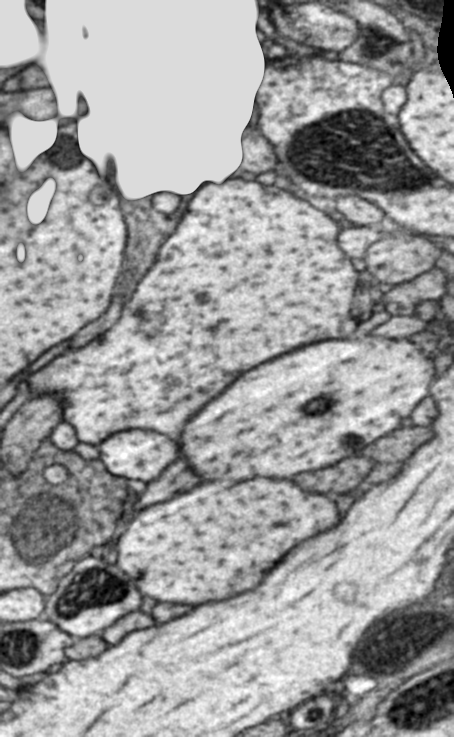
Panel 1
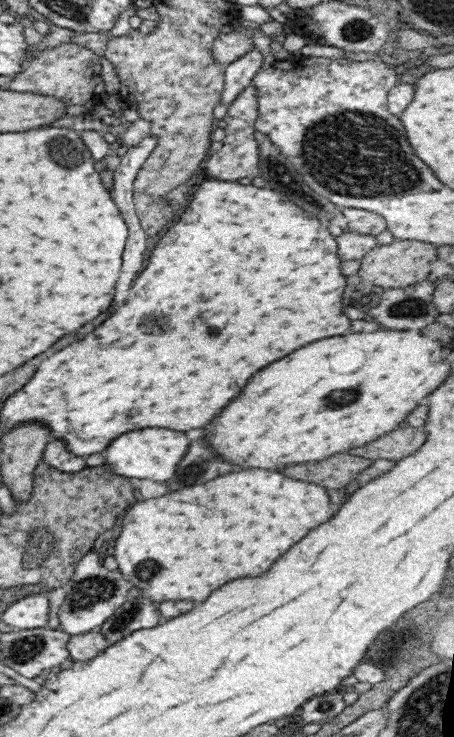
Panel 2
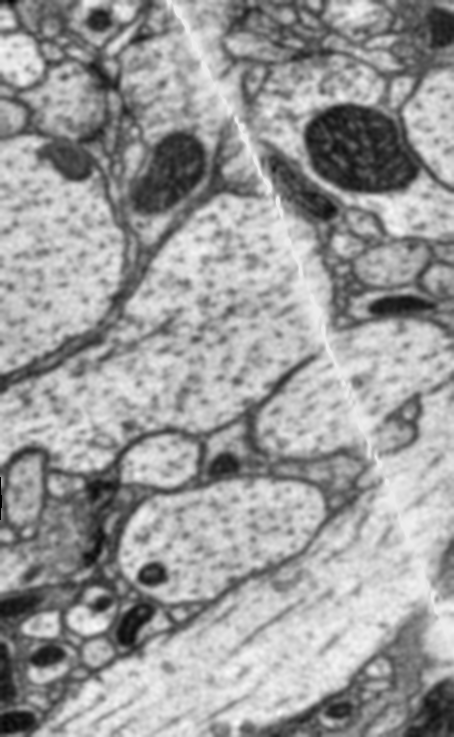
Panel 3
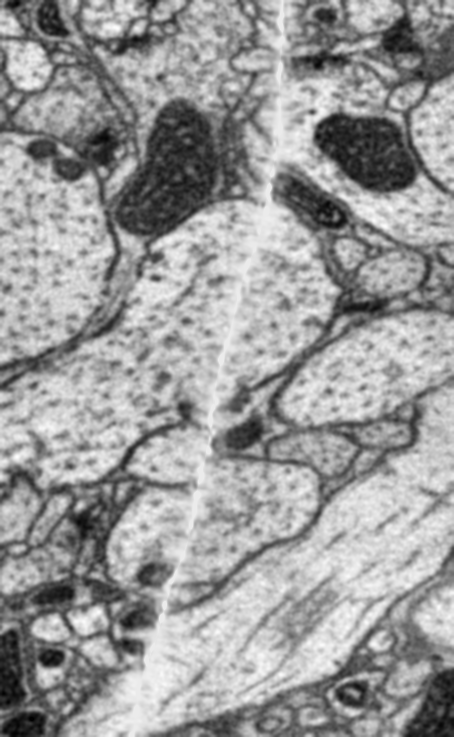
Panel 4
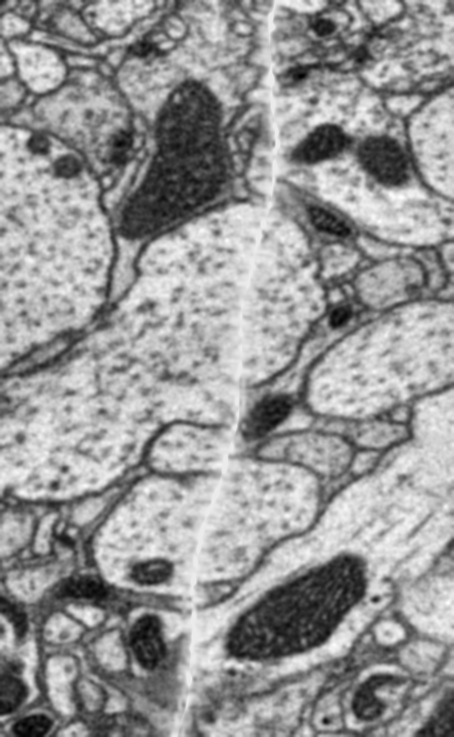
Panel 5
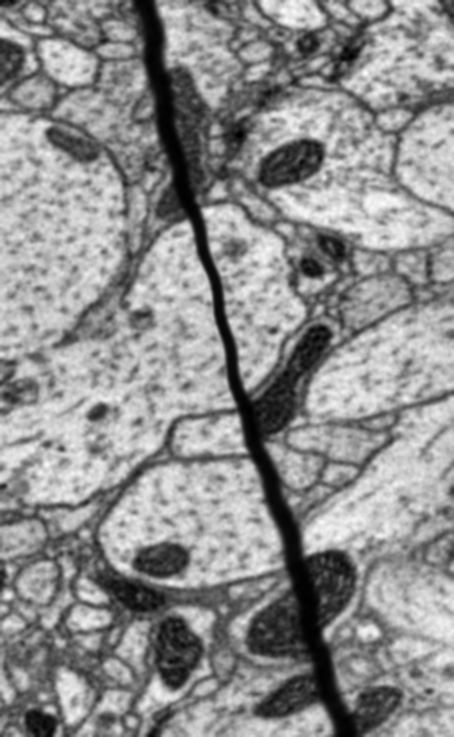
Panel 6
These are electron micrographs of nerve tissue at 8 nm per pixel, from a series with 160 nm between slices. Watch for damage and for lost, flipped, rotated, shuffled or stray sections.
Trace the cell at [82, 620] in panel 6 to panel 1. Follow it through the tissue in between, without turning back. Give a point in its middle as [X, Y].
[23, 604]

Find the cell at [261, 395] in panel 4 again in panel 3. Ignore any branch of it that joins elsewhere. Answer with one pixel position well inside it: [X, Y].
[226, 453]

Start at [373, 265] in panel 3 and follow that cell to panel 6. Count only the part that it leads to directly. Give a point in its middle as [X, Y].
[368, 300]

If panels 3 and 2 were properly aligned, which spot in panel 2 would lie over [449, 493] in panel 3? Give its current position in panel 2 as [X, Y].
[453, 501]

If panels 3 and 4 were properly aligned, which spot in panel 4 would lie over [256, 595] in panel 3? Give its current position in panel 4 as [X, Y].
[253, 579]

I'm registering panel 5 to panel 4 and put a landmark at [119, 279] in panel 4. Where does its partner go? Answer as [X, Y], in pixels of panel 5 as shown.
[119, 277]

